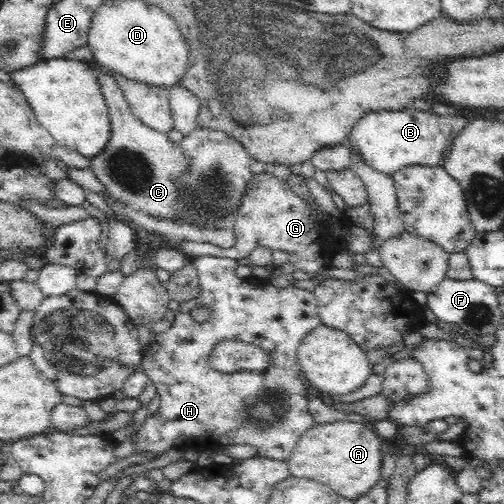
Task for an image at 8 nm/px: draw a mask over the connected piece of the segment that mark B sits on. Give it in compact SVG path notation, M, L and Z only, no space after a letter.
M413 106L396 111L372 111L360 116L350 128L347 146L362 163L377 173L390 175L404 167L442 167L452 146L452 139L467 123L462 115L446 116L434 111L420 111Z

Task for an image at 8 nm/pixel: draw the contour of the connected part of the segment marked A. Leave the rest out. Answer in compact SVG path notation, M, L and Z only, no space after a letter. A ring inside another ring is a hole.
M341 420L314 424L302 434L288 458L287 466L291 476L326 484L336 495L352 501L368 494L381 480L382 438L367 423Z

